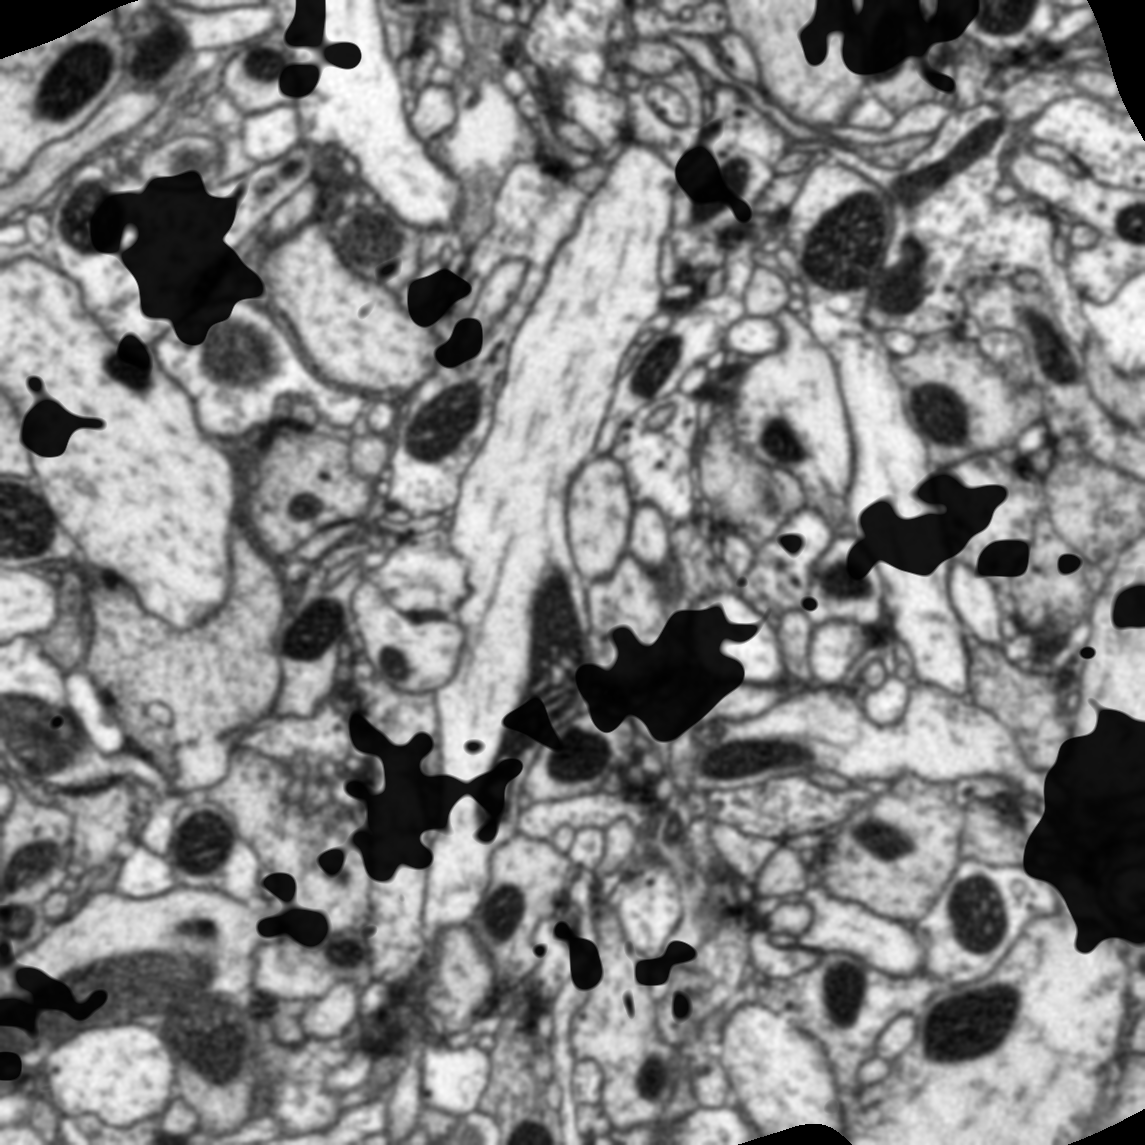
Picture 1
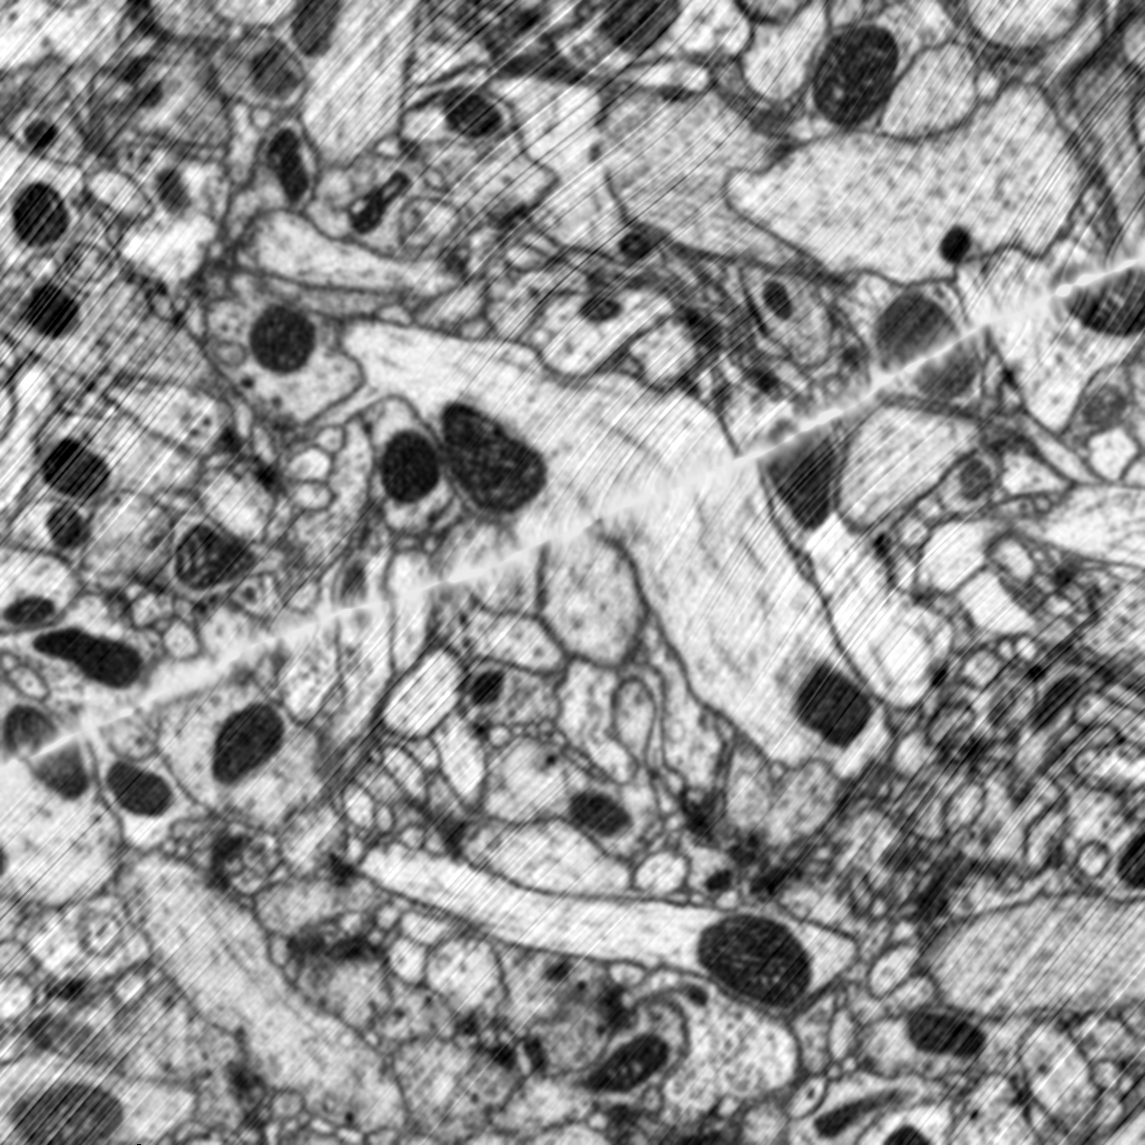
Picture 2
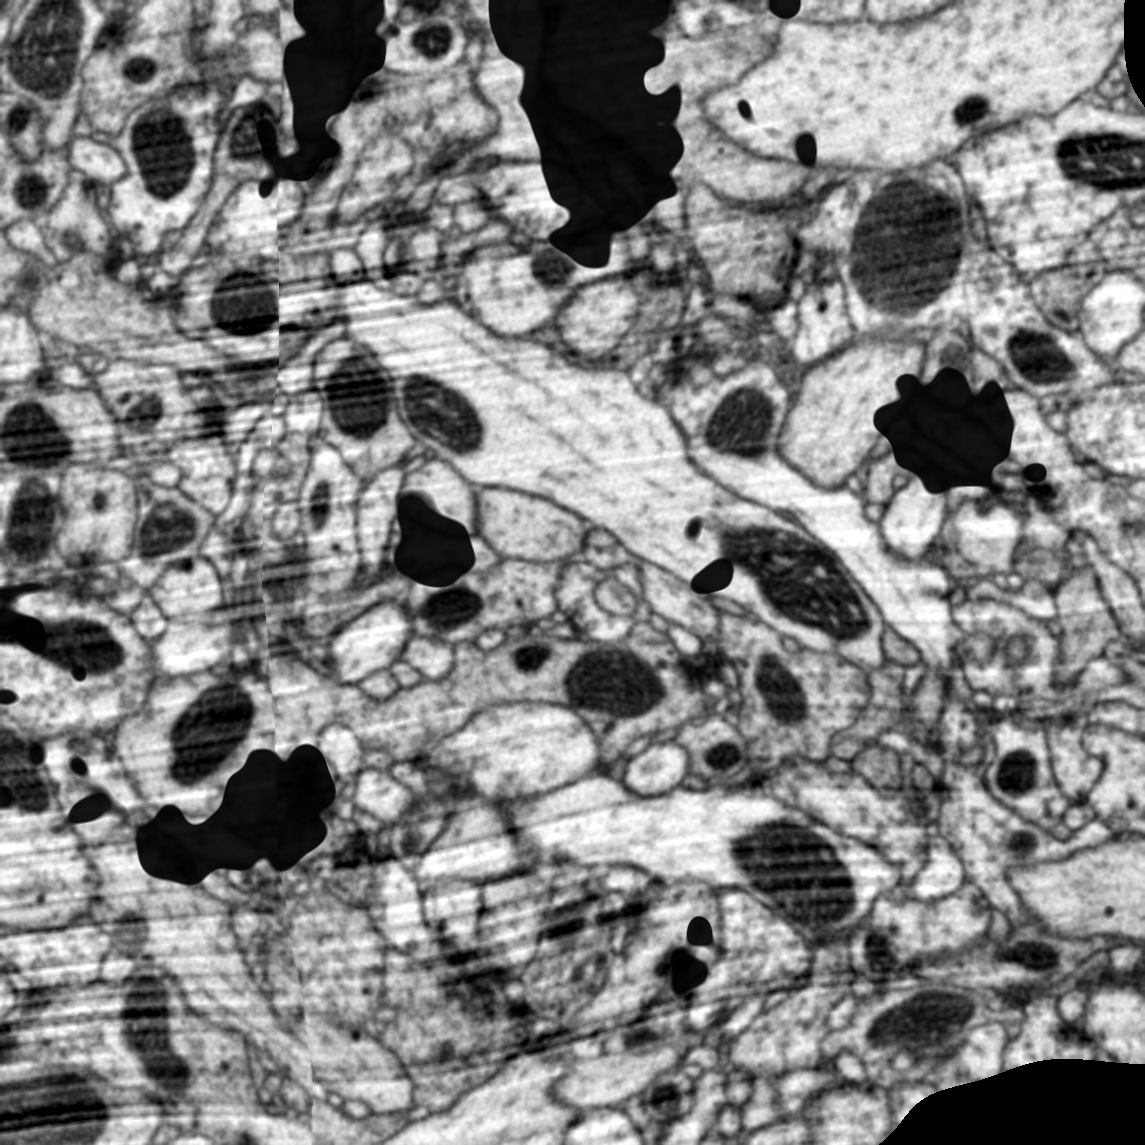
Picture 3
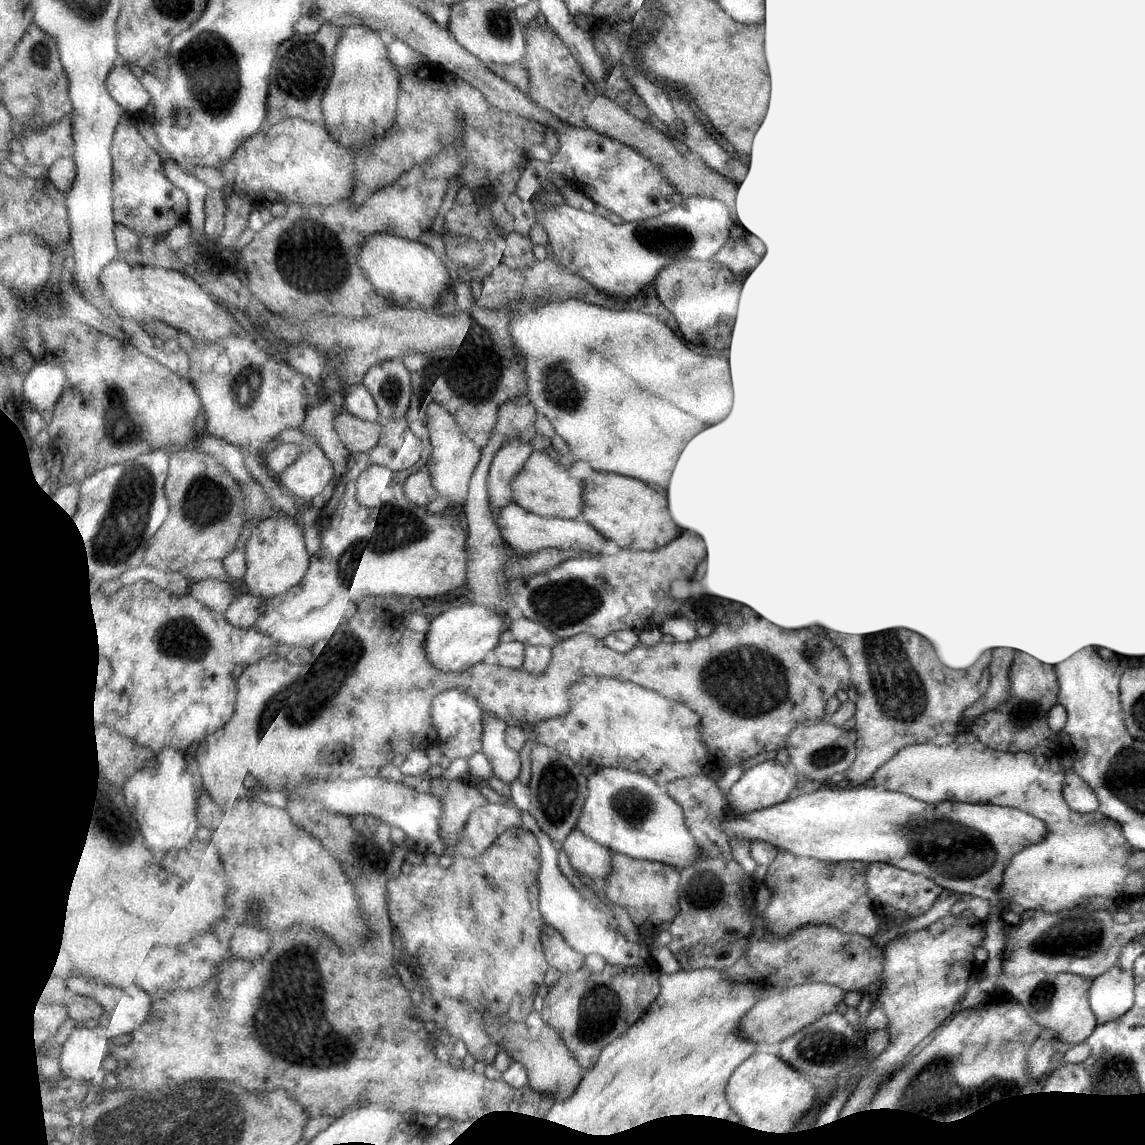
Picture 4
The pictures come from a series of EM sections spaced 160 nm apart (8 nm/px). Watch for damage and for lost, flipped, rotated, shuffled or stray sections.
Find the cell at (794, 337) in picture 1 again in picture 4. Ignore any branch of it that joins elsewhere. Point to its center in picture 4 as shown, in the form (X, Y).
(618, 722)

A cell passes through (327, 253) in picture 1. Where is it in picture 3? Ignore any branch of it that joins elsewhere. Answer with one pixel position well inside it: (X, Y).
(845, 401)

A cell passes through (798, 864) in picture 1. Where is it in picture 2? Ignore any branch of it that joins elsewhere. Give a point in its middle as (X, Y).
(228, 633)

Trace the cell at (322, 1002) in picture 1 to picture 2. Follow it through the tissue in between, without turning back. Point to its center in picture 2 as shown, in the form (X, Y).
(247, 137)

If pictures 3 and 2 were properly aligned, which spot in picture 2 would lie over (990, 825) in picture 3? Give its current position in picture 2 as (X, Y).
(964, 885)

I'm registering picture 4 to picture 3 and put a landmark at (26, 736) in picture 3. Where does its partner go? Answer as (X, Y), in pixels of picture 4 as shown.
(105, 756)

